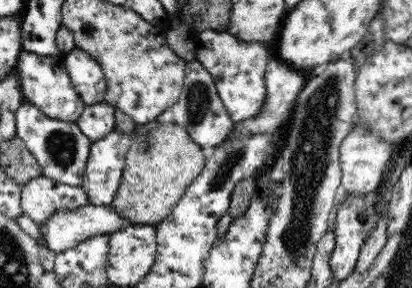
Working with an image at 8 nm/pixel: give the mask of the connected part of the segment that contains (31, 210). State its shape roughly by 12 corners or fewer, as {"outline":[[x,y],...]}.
{"outline":[[44,175],[22,185],[22,213],[37,224],[88,204],[82,187]]}

